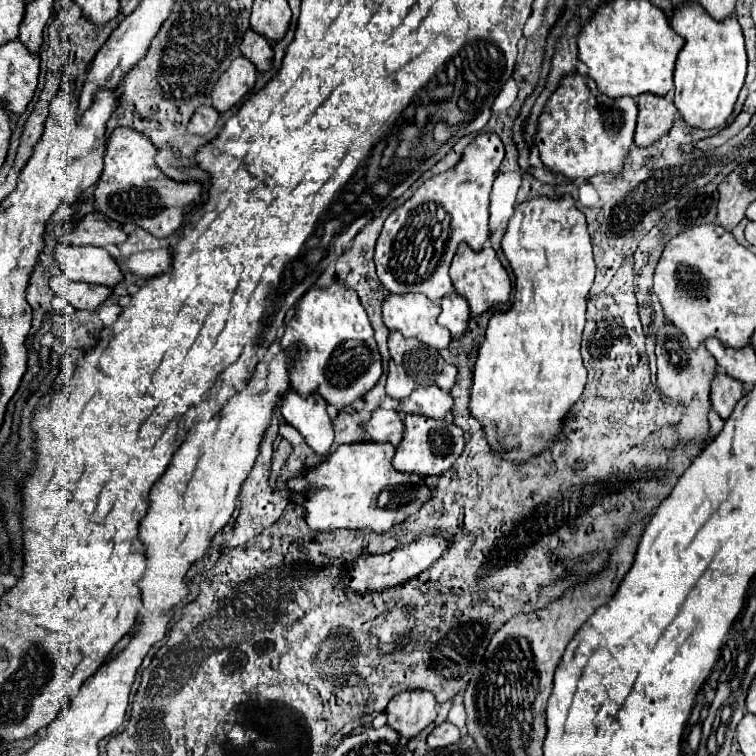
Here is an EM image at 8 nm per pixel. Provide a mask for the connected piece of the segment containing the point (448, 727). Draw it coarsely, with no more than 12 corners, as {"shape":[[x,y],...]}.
{"shape":[[443,722],[427,736],[431,748],[443,748],[459,740],[459,728]]}

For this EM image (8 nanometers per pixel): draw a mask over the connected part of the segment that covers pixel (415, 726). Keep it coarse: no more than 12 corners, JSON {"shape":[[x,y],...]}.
{"shape":[[405,690],[387,706],[387,722],[405,738],[437,718],[429,690]]}

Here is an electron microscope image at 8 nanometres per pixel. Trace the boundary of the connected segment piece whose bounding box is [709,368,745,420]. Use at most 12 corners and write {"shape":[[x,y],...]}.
{"shape":[[721,368],[711,384],[711,406],[727,420],[745,394]]}

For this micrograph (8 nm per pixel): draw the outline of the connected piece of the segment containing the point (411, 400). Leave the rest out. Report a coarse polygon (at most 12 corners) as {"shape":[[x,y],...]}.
{"shape":[[419,386],[399,400],[397,412],[445,418],[453,408],[449,392]]}

